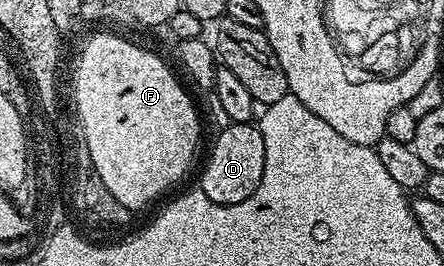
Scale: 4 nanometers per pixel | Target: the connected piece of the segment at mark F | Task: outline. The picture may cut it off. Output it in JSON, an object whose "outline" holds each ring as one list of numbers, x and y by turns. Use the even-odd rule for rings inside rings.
{"outline":[[100,32,92,37,75,64,77,124,87,136,89,158,103,188,123,208,136,210,153,203,186,174,199,144,199,116,194,102,157,53,134,44,126,35]]}

